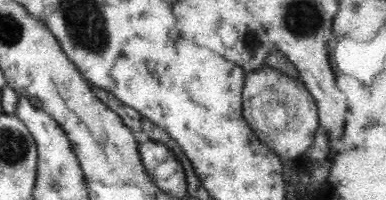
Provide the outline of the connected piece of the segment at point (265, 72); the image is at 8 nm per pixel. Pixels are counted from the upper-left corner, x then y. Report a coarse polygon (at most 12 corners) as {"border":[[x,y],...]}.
{"border":[[246,74],[242,116],[284,162],[313,146],[318,108],[300,77]]}

